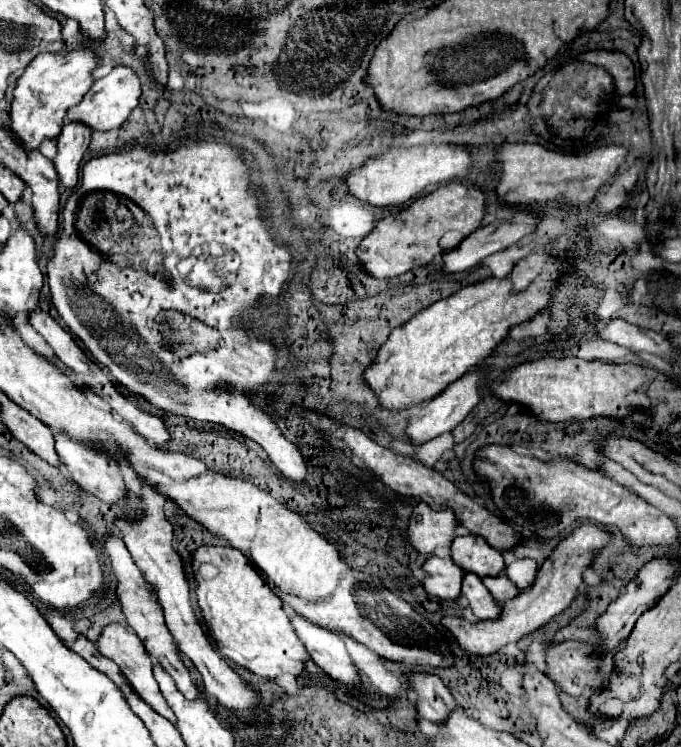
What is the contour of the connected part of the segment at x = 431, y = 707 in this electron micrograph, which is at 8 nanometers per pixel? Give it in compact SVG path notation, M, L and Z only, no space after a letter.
M413 674L411 690L415 690L419 694L419 698L417 698L419 716L425 720L431 720L437 726L443 724L457 706L453 696L449 694L447 686L437 676Z

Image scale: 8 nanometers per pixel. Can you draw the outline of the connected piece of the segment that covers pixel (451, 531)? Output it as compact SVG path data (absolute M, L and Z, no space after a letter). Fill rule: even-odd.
M419 502L409 522L409 538L417 552L433 554L435 548L449 548L455 540L459 520L453 510L433 510Z

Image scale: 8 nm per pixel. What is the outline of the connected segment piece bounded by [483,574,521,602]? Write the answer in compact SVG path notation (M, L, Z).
M501 574L499 578L483 578L483 584L487 586L487 590L491 590L491 594L497 602L511 600L521 592L505 574Z

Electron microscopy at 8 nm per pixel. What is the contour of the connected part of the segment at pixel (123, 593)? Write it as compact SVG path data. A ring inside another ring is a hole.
M107 536L105 538L105 554L111 558L111 566L113 566L113 574L117 576L119 584L117 584L117 596L119 596L119 602L123 606L123 614L127 618L127 624L135 630L135 634L139 636L139 640L143 642L147 654L159 664L163 666L165 672L171 674L171 678L175 680L179 692L183 692L183 696L187 700L195 700L201 692L201 686L195 684L195 680L191 678L187 666L183 664L181 656L179 656L179 646L173 638L173 634L169 632L167 624L165 624L165 618L163 618L163 608L161 604L157 602L157 596L155 596L155 588L145 580L143 572L137 568L135 560L131 558L127 546L123 544L123 540L117 540L115 536Z

